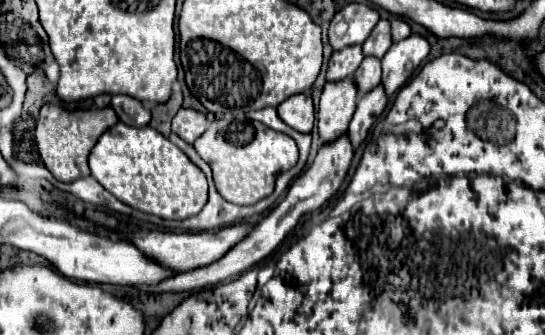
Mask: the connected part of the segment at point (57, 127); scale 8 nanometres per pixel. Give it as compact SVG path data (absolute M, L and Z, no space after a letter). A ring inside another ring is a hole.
M54 104L42 106L34 136L38 138L36 146L38 146L38 154L44 162L44 166L60 182L72 182L72 180L90 176L90 168L86 162L88 154L90 154L92 146L98 142L98 138L104 134L104 130L108 130L116 122L118 122L118 118L112 108L68 112L60 106L54 106Z

